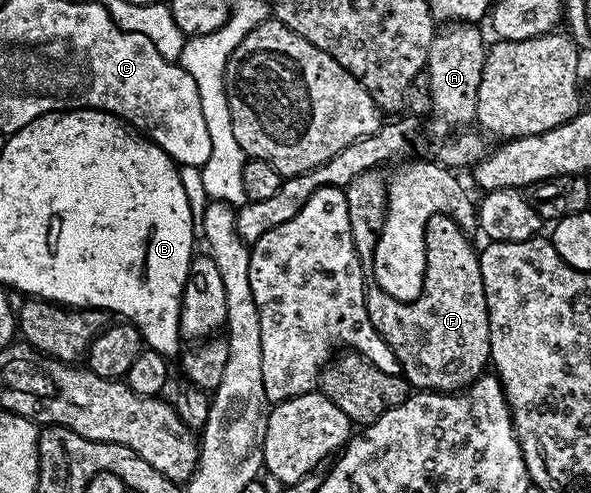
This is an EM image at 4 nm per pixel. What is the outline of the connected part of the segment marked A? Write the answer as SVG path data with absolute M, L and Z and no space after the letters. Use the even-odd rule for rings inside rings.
M451 23L436 32L429 47L427 67L429 91L431 92L431 113L439 116L451 127L467 127L475 121L477 91L481 87L481 71L489 48L483 42L483 33L475 23Z

